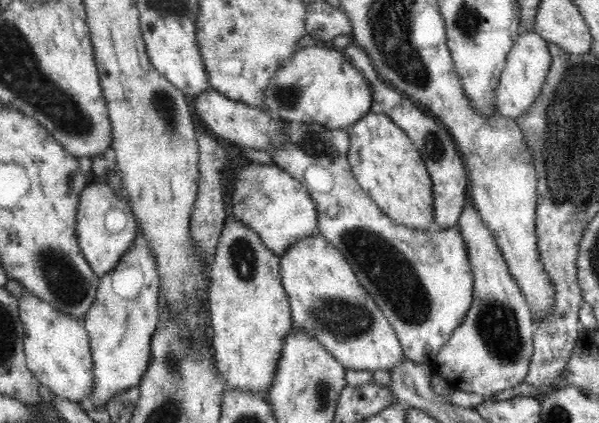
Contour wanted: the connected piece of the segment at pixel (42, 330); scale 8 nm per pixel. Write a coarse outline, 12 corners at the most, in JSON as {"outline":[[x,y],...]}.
{"outline":[[25,290],[29,371],[85,404],[94,384],[83,320]]}

